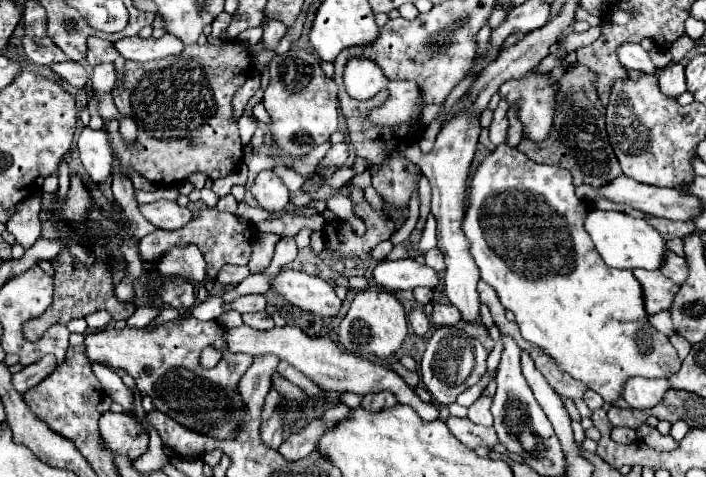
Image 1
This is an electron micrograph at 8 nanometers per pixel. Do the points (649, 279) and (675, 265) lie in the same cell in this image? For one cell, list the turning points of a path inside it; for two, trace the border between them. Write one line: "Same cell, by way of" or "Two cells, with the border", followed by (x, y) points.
Two cells, with the border (659, 270), (664, 276), (666, 276), (667, 279), (670, 279), (672, 282), (675, 282), (679, 285)

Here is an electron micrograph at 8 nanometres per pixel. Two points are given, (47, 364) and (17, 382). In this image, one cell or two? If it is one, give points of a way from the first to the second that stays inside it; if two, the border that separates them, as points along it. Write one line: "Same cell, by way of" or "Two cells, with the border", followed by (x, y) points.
Same cell, by way of (17, 381)

